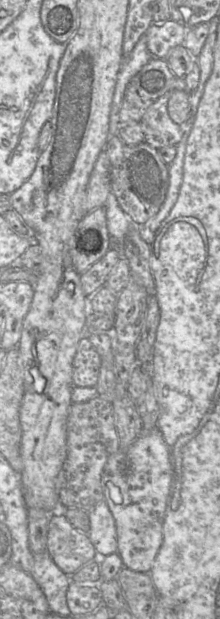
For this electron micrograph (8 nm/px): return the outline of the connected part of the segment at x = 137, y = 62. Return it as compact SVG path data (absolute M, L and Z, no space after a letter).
M142 36L136 43L128 57L123 56L123 62L119 70L115 85L114 96L111 106L119 105L121 108L125 88L131 78L152 58L149 53L146 40Z

